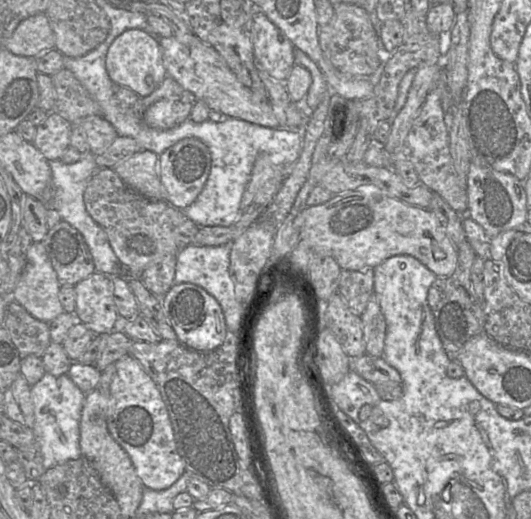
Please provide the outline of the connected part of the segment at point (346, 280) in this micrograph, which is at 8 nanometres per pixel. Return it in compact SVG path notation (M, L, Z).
M373 269L342 270L337 293L355 314L361 316L374 294Z

